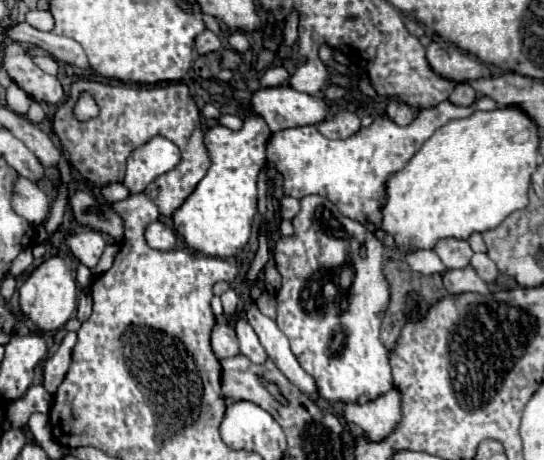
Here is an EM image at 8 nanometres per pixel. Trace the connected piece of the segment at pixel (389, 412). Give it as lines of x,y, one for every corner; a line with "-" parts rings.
390,390
378,398
378,402
370,402
370,406
346,404
346,420
360,426
372,442
380,442
388,438
402,420
402,394

